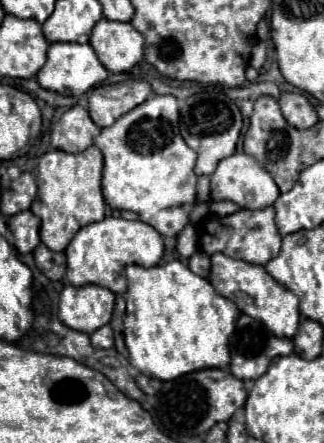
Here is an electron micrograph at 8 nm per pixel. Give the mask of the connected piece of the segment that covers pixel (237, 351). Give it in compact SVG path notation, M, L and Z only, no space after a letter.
M240 315L236 331L230 337L230 371L238 379L258 379L274 357L290 355L292 351L292 339L274 337L258 321Z

